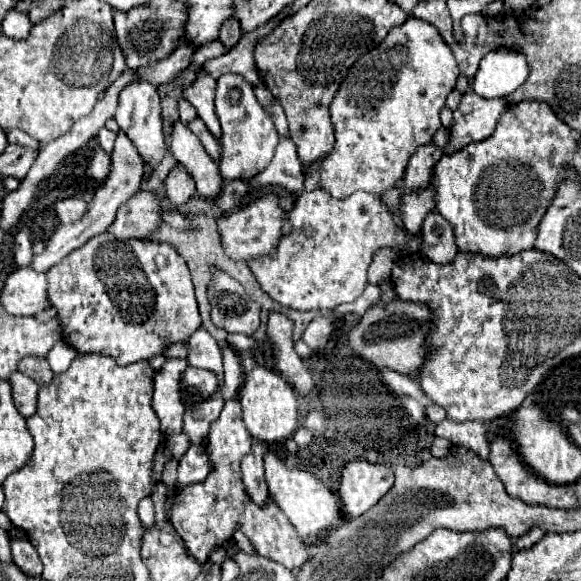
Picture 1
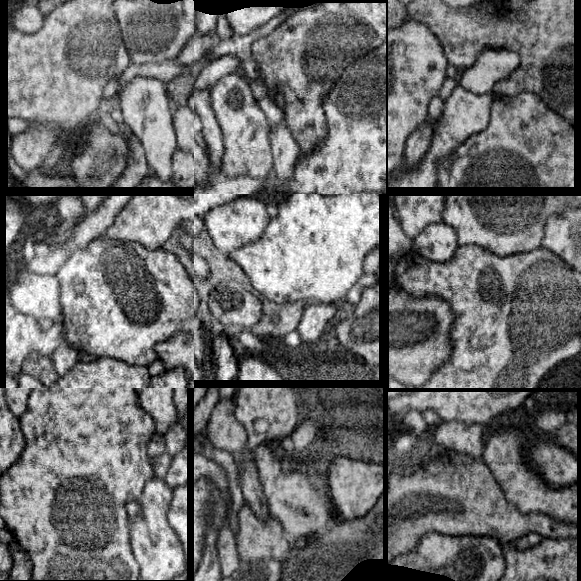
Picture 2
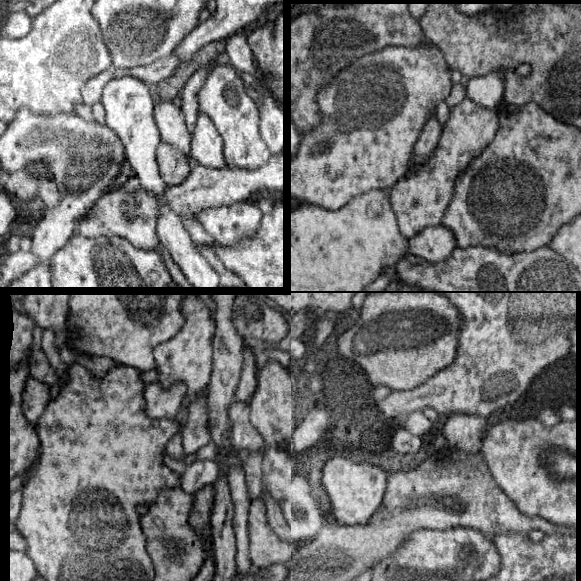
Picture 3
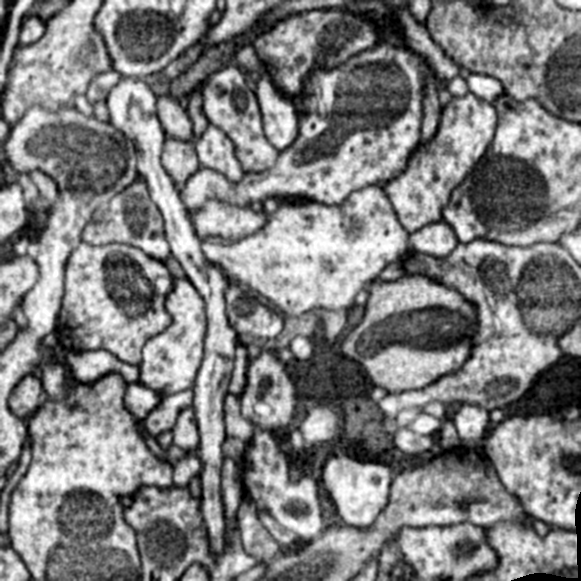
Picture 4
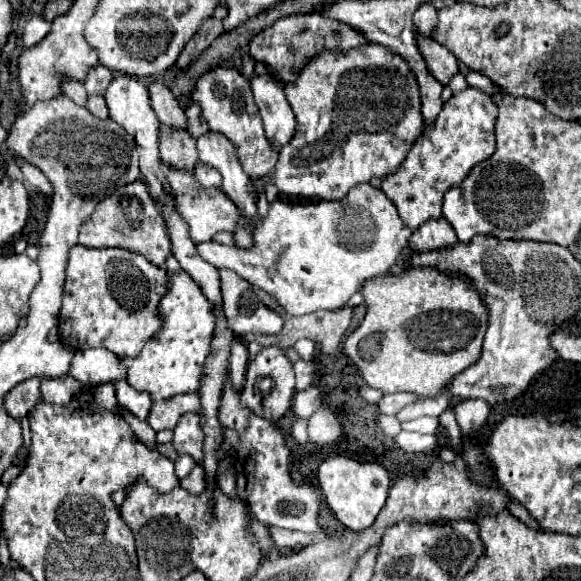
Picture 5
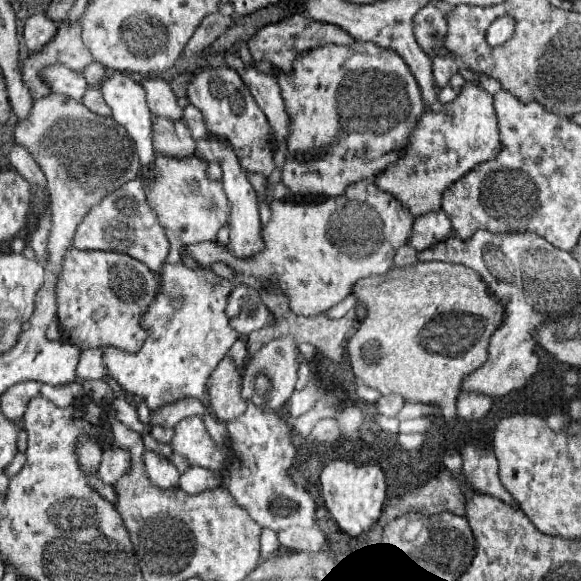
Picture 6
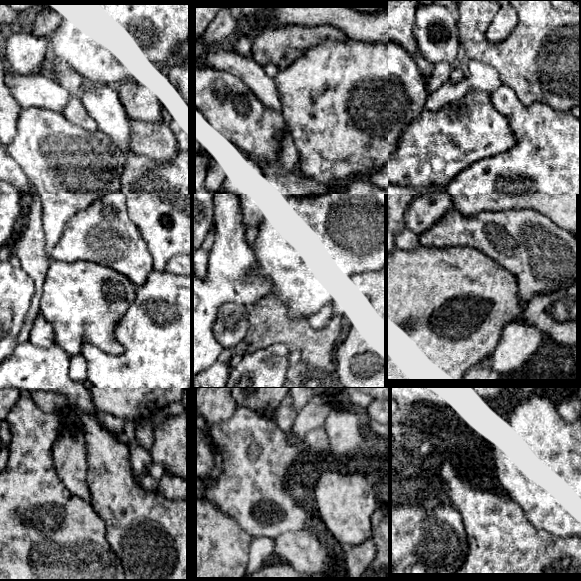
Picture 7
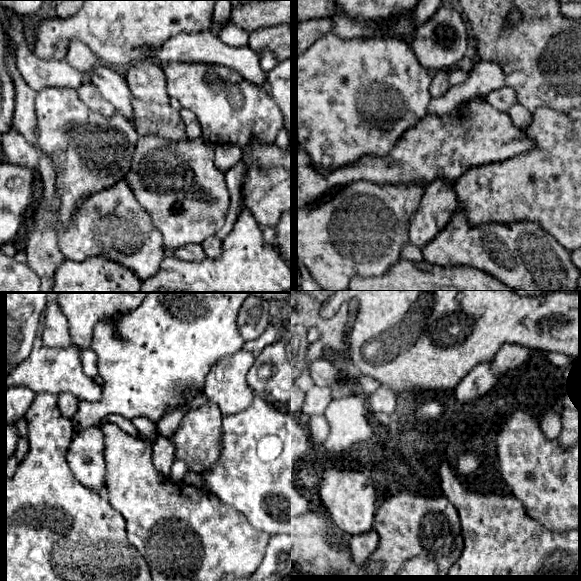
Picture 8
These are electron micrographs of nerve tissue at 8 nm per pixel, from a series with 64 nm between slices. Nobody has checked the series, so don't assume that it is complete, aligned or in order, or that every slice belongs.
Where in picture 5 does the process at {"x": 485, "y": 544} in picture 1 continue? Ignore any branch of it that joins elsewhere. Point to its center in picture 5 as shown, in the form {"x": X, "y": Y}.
{"x": 442, "y": 554}

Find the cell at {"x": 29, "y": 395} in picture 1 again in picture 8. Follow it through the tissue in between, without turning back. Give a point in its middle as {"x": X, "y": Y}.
{"x": 14, "y": 403}

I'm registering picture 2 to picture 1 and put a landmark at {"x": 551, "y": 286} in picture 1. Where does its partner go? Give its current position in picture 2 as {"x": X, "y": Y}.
{"x": 552, "y": 288}

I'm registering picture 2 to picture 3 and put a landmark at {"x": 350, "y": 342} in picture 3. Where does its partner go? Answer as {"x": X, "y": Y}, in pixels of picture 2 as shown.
{"x": 347, "y": 333}

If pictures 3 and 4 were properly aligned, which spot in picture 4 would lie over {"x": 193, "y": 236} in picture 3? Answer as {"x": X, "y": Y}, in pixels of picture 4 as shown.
{"x": 201, "y": 240}

